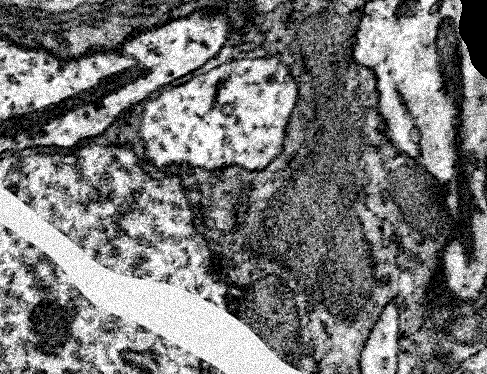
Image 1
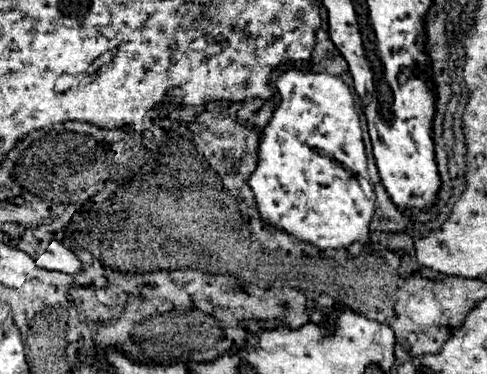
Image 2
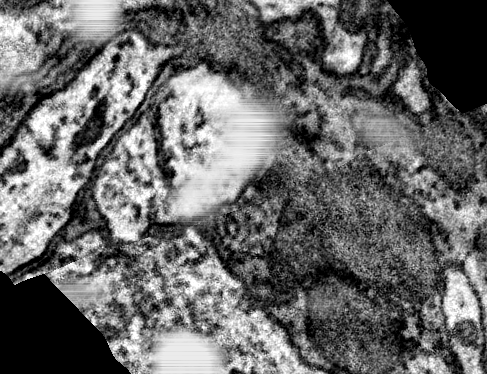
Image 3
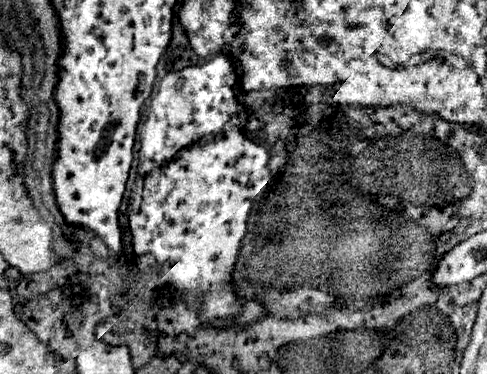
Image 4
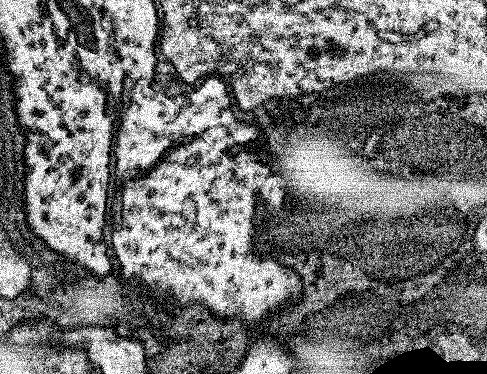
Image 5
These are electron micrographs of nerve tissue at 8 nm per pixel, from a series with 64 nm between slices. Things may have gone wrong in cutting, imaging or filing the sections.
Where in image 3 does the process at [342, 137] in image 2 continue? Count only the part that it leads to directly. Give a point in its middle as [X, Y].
[202, 150]

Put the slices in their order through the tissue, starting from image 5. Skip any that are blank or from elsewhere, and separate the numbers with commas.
5, 4, 3, 2, 1

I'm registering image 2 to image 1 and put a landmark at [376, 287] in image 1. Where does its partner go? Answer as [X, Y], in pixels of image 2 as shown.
[110, 264]

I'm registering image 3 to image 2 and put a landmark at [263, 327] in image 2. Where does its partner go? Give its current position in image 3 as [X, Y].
[332, 87]

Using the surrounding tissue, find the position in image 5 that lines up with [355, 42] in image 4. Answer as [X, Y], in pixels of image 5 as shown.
[341, 51]

